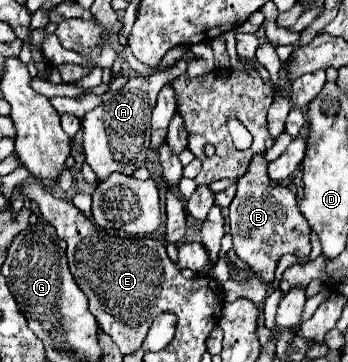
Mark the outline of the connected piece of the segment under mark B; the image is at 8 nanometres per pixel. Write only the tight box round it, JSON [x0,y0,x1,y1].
[228,154,311,284]

